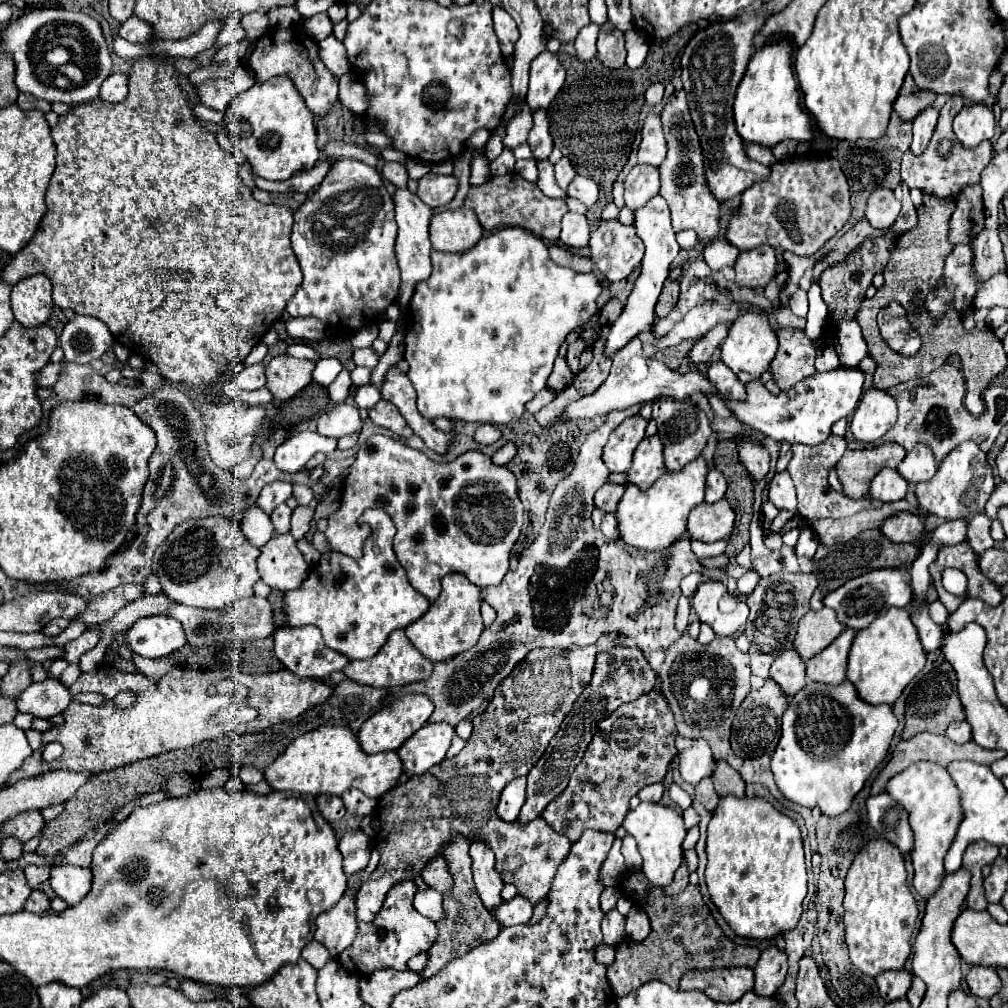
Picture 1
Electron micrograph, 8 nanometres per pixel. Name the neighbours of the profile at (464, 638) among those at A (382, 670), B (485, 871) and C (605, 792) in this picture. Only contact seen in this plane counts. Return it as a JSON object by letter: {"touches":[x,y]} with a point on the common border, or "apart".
{"A":{"touches":[416,647]},"B":"apart","C":"apart"}

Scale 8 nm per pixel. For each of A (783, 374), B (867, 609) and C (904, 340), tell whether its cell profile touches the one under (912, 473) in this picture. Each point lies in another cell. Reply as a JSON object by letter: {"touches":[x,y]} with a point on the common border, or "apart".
{"A":"apart","B":"apart","C":"apart"}

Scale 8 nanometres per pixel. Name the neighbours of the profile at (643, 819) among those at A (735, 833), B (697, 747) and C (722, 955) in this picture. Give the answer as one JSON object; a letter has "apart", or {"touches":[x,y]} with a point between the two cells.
{"A":"apart","B":"apart","C":{"touches":[650,883]}}

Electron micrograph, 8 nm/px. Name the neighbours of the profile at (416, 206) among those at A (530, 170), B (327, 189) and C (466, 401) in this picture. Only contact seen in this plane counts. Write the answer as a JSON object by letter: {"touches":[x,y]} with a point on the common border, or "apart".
{"A":"apart","B":{"touches":[394,248]},"C":{"touches":[423,280]}}

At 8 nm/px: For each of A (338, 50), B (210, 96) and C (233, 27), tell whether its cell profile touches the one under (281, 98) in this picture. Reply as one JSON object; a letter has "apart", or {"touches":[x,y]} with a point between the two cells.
{"A":"apart","B":{"touches":[229,104]},"C":"apart"}

